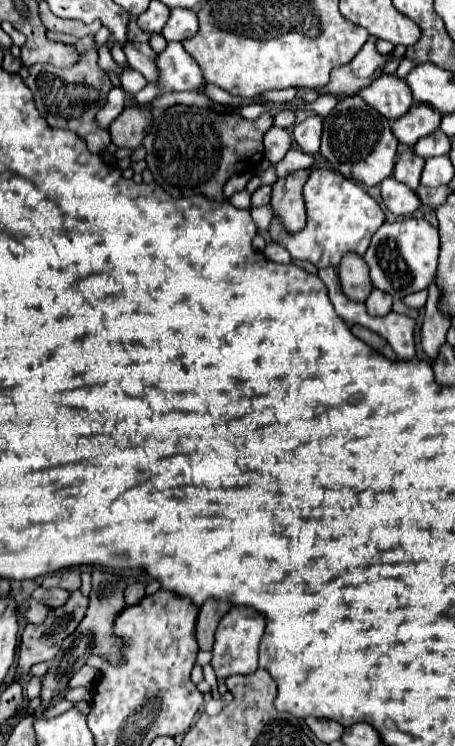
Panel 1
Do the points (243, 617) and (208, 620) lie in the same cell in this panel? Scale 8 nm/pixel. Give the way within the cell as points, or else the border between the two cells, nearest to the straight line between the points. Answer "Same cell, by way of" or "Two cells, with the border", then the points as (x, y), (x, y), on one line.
Two cells, with the border (212, 651), (215, 640), (216, 628), (218, 627), (220, 620), (222, 620), (222, 618), (231, 610), (231, 607)

